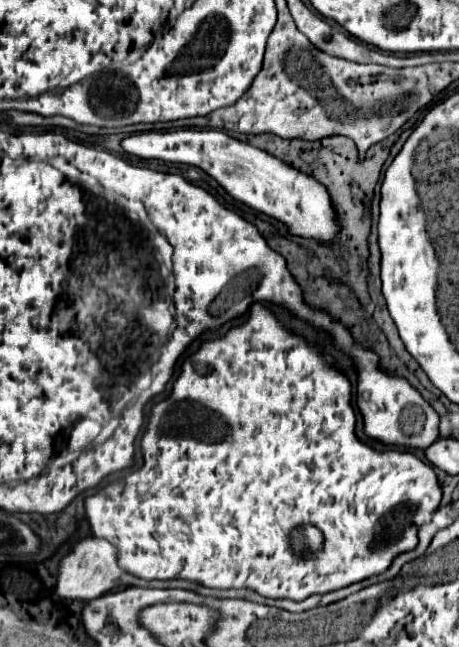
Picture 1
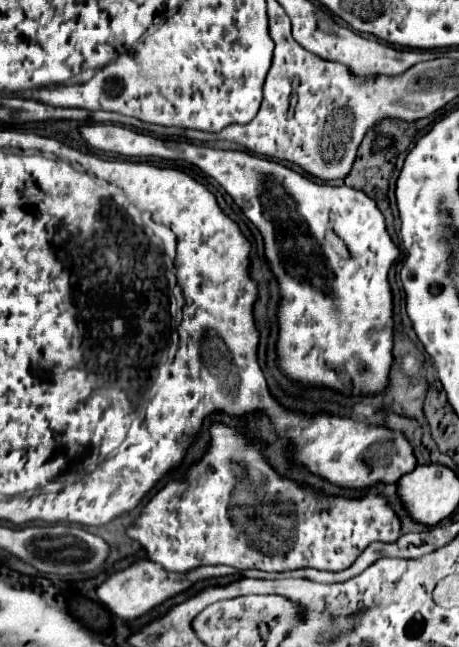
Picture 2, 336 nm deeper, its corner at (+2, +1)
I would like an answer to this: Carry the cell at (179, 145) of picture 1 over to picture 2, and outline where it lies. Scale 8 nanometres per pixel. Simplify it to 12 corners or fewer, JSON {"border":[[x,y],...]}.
{"border":[[119,124],[185,160],[261,230],[293,380],[385,390],[399,252],[365,192]]}

